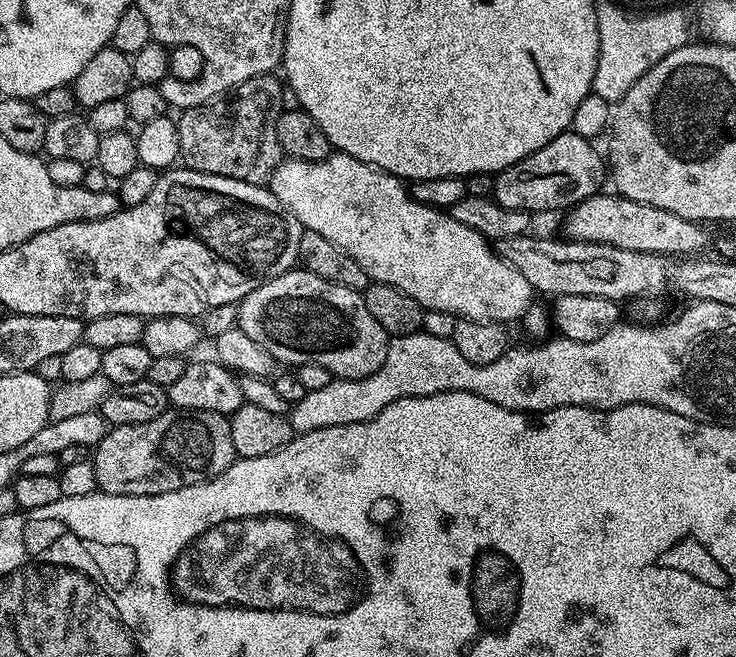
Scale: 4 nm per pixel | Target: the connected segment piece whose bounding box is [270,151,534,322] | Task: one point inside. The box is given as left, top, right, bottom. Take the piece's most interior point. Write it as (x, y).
(425, 252)

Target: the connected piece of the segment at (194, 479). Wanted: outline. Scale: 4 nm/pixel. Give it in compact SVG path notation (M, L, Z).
M169 410L158 414L158 418L154 418L150 422L138 422L138 426L109 427L108 433L100 439L99 444L96 445L94 451L91 453L90 459L94 466L96 486L99 491L109 492L111 496L153 496L154 494L166 494L167 492L173 492L191 484L202 484L205 480L211 480L212 477L226 471L232 465L233 460L237 459L237 454L234 450L234 441L230 438L230 422L227 416L223 416L217 412L181 412L179 410Z

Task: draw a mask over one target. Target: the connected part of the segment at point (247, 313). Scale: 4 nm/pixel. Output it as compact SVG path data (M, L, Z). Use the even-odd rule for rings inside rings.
M303 266L293 267L262 286L250 290L236 309L238 326L281 365L317 364L333 378L366 378L382 366L389 335L366 310L363 295L355 288L318 278Z

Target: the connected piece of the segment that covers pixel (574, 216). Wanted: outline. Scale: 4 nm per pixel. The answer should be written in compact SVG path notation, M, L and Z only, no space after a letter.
M599 192L584 199L567 216L565 233L569 239L596 241L638 253L658 253L684 258L703 253L700 251L708 244L708 234L701 223L680 218L678 214L656 206L634 202L612 192Z

